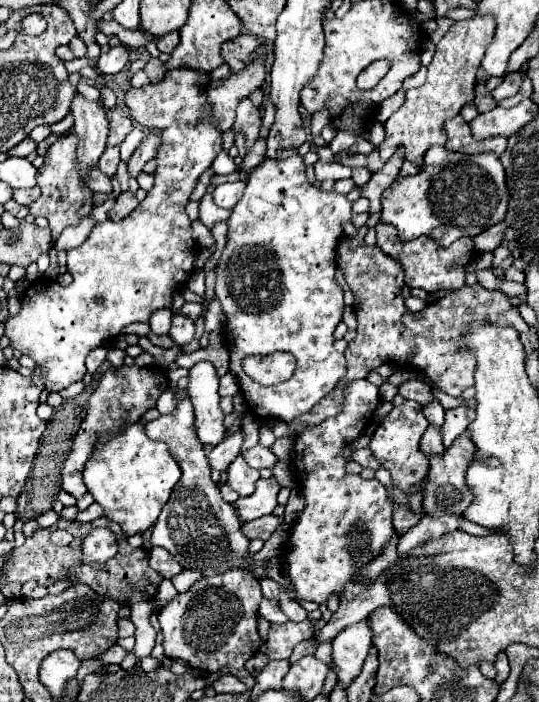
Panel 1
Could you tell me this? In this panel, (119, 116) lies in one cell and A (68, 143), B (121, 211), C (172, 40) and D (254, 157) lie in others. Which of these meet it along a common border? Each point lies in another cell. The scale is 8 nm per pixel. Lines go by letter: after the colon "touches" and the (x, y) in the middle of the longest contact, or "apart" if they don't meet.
A: apart
B: apart
C: apart
D: apart

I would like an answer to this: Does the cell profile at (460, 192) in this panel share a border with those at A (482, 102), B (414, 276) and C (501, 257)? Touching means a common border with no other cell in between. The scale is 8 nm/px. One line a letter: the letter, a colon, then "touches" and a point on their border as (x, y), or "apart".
A: apart
B: touches (423, 235)
C: apart

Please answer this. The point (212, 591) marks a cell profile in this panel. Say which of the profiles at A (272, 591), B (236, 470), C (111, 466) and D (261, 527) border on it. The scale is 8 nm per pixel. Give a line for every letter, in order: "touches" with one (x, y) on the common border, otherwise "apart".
A: touches (261, 590)
B: apart
C: apart
D: apart

